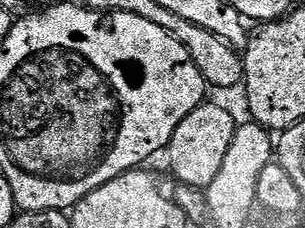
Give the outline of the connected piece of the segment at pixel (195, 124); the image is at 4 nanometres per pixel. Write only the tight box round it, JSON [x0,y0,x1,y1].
[166,101,238,189]

